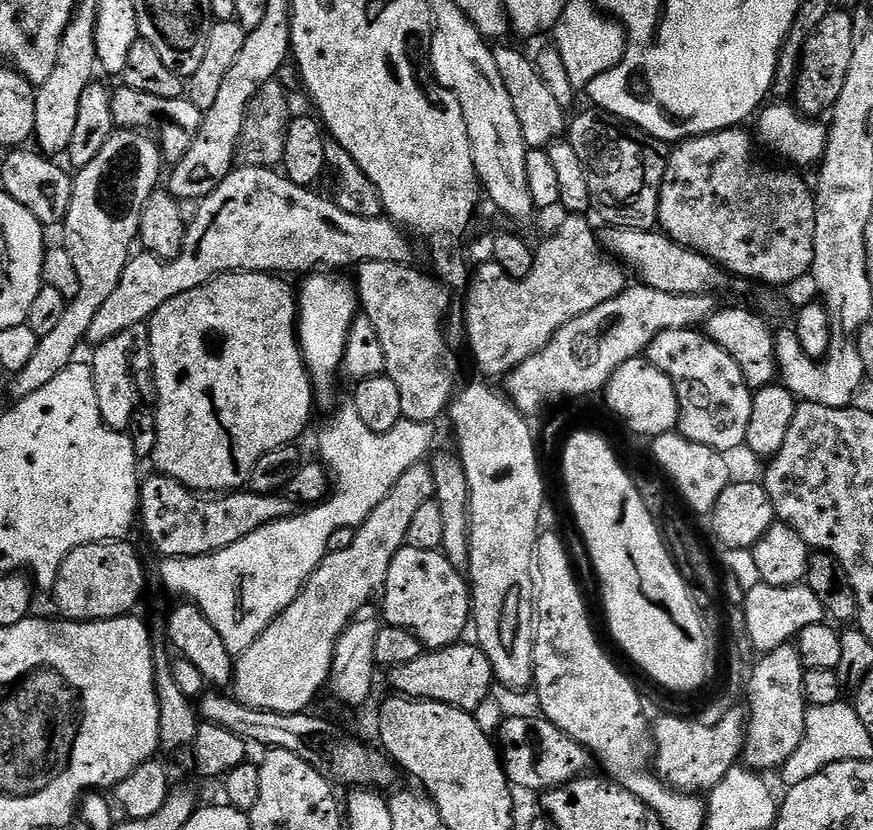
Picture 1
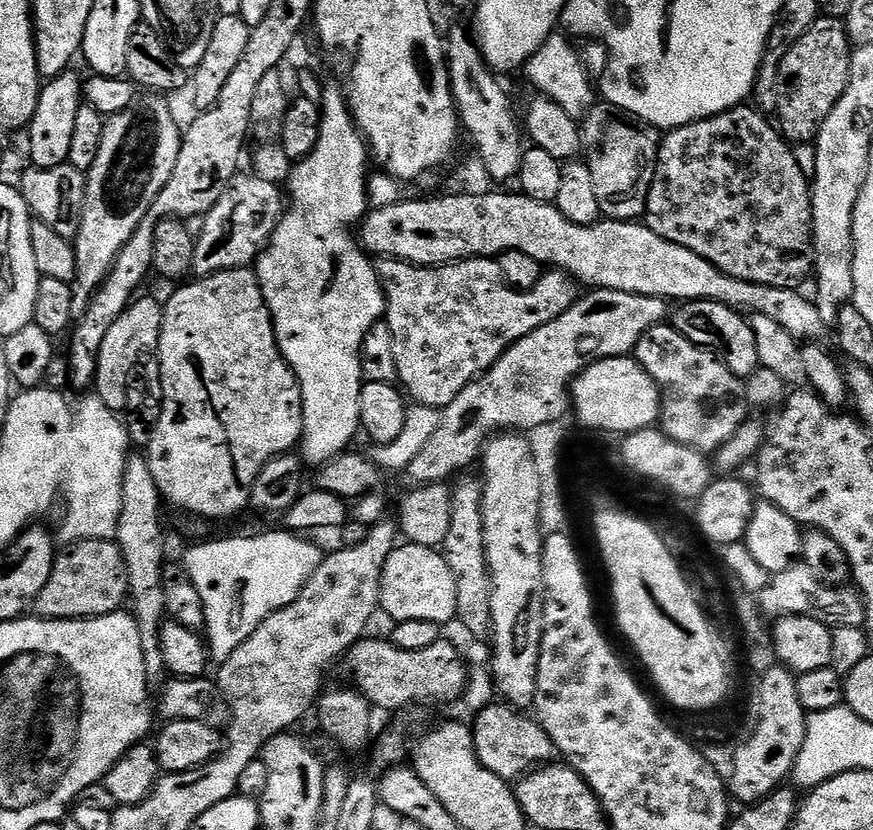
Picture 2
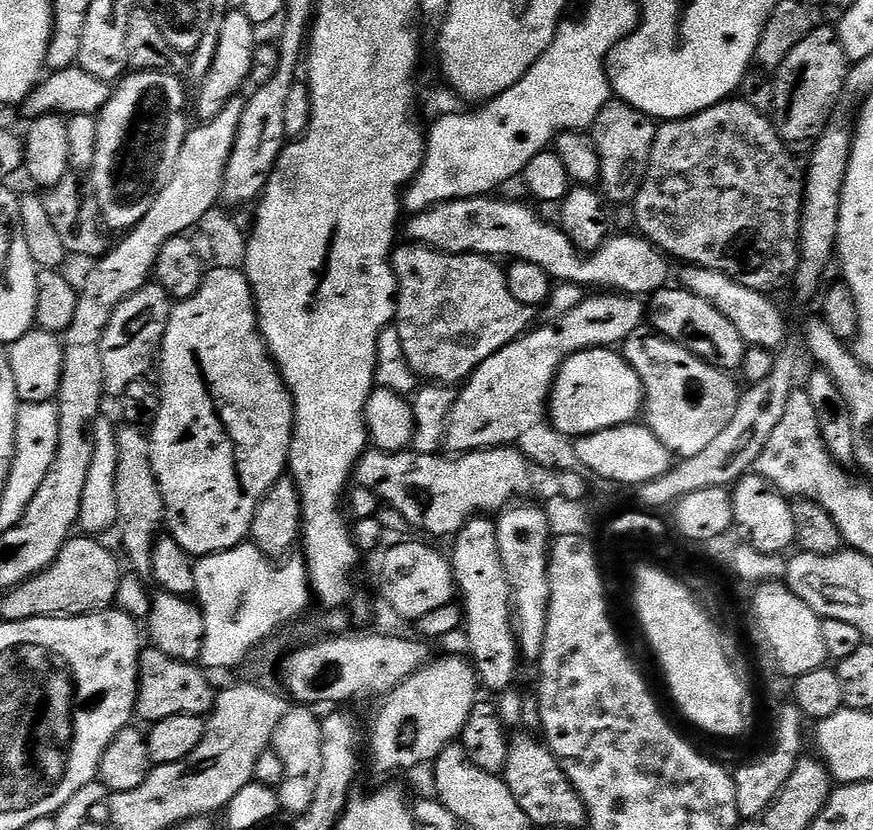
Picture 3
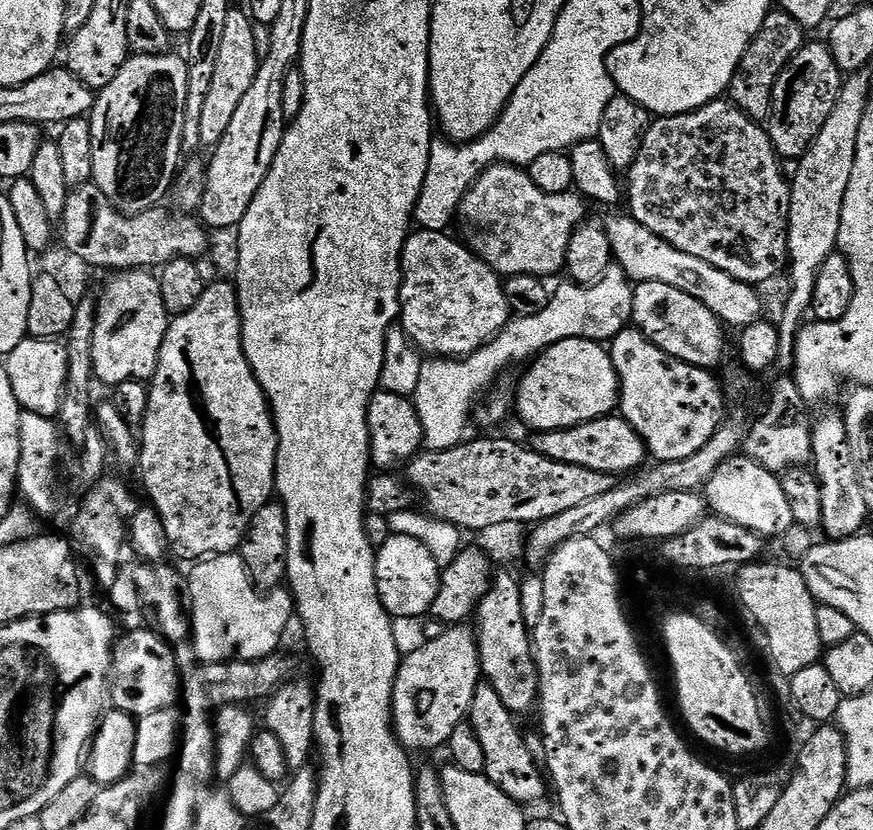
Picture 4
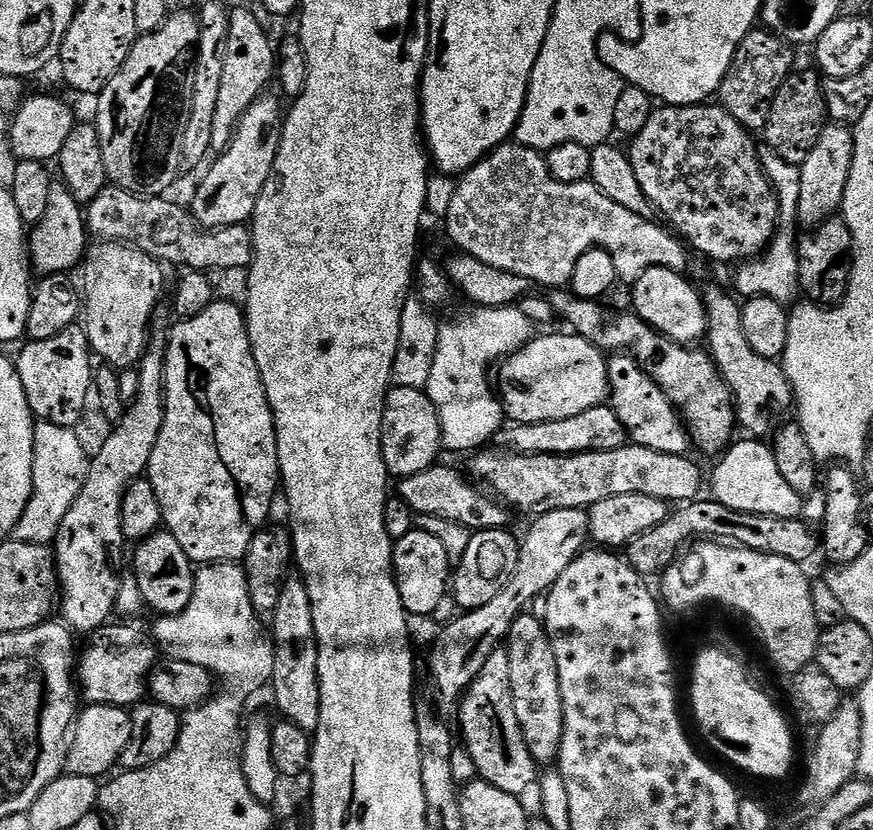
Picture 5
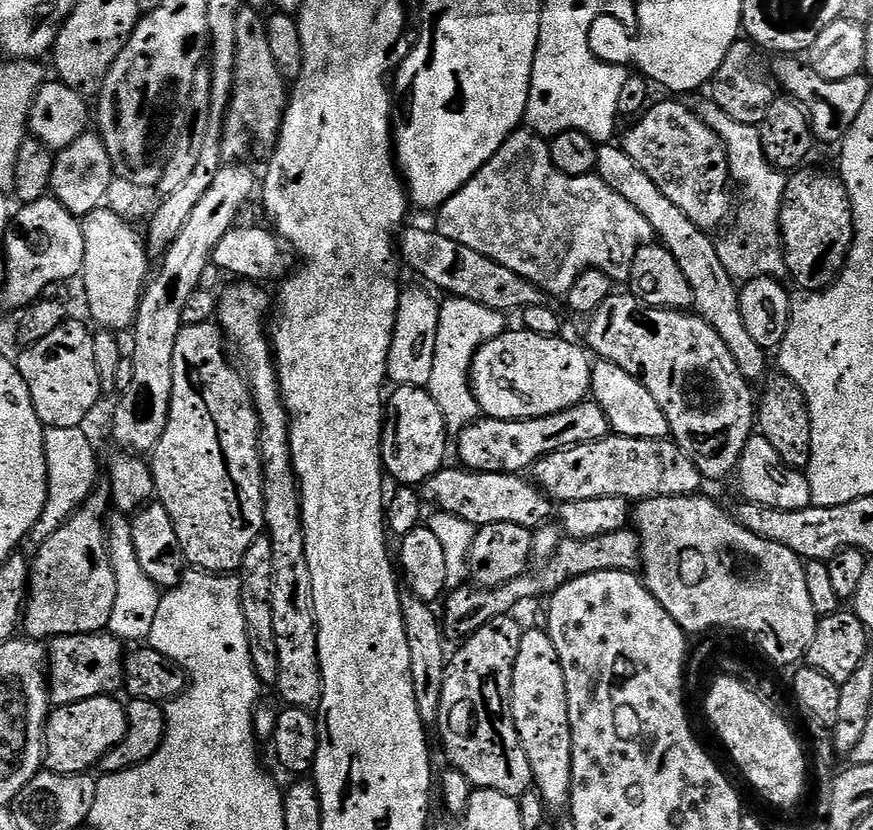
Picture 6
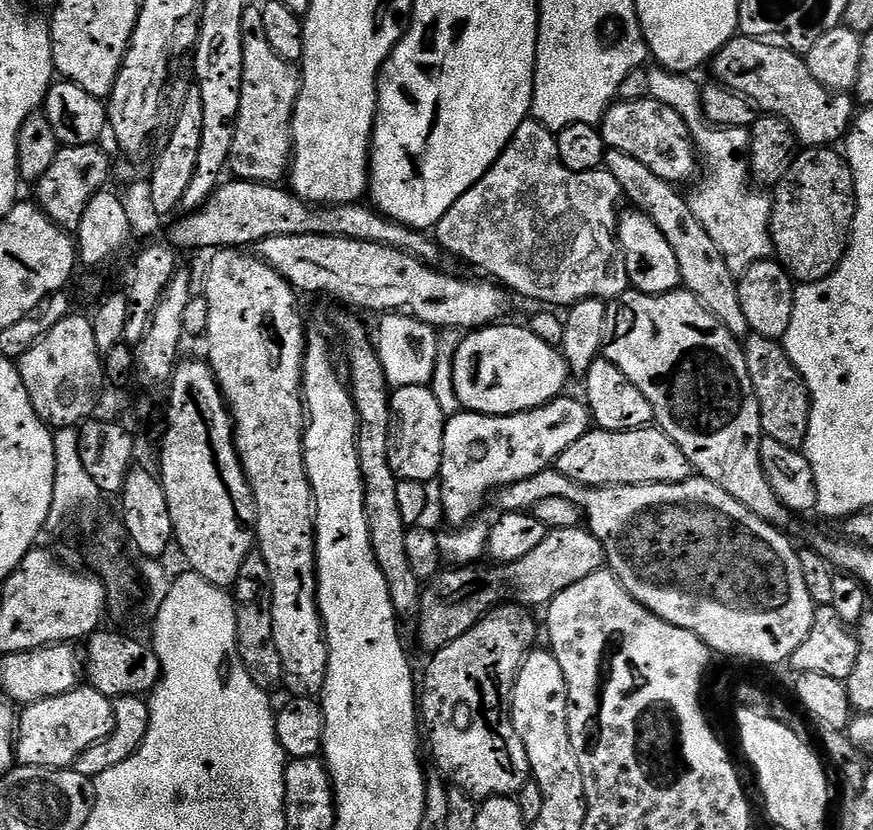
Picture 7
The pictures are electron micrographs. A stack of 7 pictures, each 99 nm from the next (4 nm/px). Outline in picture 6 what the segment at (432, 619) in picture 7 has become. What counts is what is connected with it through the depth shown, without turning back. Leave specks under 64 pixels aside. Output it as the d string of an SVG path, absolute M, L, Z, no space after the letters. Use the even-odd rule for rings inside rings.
M625 530L614 534L602 534L598 538L585 540L561 539L558 550L554 556L540 569L529 570L523 576L514 578L497 588L481 588L479 586L461 586L451 589L443 601L442 627L449 637L460 636L467 638L473 636L486 622L495 616L507 616L519 604L532 600L535 596L551 594L566 586L574 578L582 578L586 574L599 572L636 572L640 568L640 538L635 531Z

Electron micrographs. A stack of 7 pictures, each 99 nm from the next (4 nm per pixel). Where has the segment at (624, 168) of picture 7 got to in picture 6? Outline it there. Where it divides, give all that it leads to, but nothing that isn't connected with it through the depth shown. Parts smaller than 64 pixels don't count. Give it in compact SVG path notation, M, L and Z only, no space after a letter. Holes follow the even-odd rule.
M604 142L599 145L595 175L606 182L610 190L622 194L622 198L626 198L626 202L630 202L630 206L634 206L634 210L638 210L638 214L650 222L659 243L667 252L674 254L678 266L682 266L682 274L686 274L686 282L690 282L695 311L710 326L714 326L714 330L718 330L718 338L726 342L744 377L749 382L763 381L769 371L768 360L764 357L767 356L766 349L750 338L742 322L740 288L726 266L722 266L722 258L718 258L717 241L711 240L708 237L711 235L705 229L694 226L694 222L690 222L690 218L686 218L686 214L682 214L682 210L678 210L678 206L674 206L674 202L670 202L670 198L666 198L658 186L654 186L646 170L642 170L642 166L638 166L638 162L634 162L634 158L630 158L630 154L626 154L619 143Z

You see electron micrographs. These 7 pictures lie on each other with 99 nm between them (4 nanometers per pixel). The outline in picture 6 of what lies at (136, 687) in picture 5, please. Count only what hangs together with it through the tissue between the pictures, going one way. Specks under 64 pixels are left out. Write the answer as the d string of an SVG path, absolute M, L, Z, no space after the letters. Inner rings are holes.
M104 632L54 636L46 648L46 679L49 701L56 706L119 693L126 680L125 645Z

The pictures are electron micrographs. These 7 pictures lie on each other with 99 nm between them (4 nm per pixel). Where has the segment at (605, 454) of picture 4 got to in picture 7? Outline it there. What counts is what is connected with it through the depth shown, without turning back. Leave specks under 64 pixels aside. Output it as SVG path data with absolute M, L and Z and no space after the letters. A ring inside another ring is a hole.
M561 394L549 404L538 406L534 410L519 412L513 416L487 416L481 412L461 410L447 417L442 434L442 466L438 477L440 484L440 504L444 507L444 516L449 525L463 526L472 523L481 515L484 499L497 490L510 486L514 482L522 482L522 478L530 478L539 472L553 467L556 459L566 450L566 446L574 446L578 438L582 438L593 427L592 413L583 399Z

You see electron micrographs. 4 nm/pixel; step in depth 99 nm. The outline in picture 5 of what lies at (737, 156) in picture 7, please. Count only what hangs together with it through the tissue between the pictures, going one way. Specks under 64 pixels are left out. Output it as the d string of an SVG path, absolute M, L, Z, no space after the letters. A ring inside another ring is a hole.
M764 146L759 149L760 165L776 189L776 199L780 201L780 218L776 235L771 244L759 256L745 260L735 269L732 284L735 295L740 298L772 298L774 302L792 306L801 299L800 254L798 251L798 194L800 193L800 170L797 165L786 162Z

